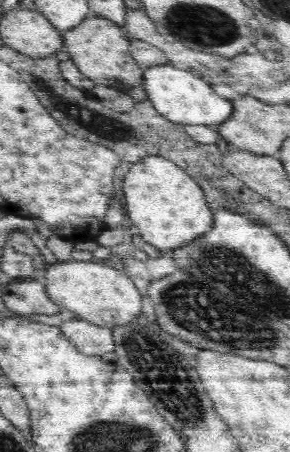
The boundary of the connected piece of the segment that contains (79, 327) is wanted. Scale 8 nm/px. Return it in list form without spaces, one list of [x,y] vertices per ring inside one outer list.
[[[76,318],[62,322],[59,329],[86,356],[101,356],[115,350],[112,331],[108,327],[96,326]]]

